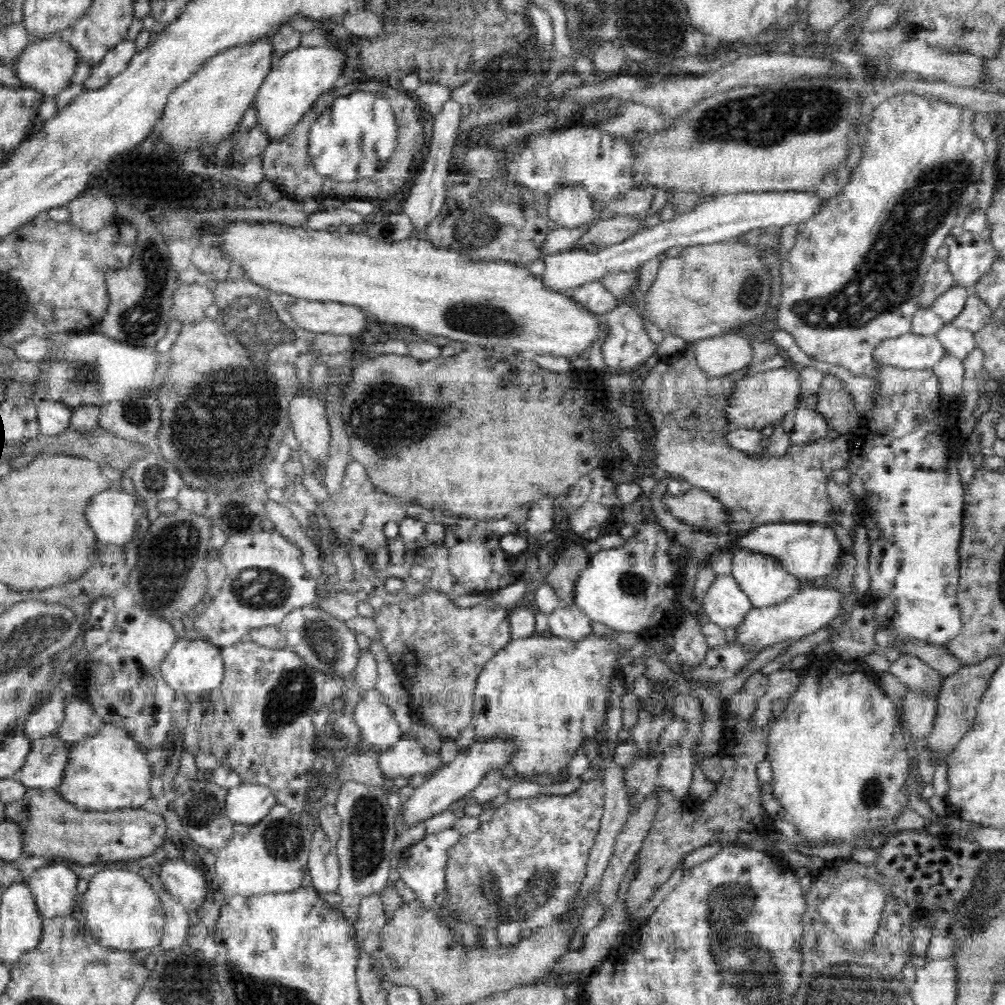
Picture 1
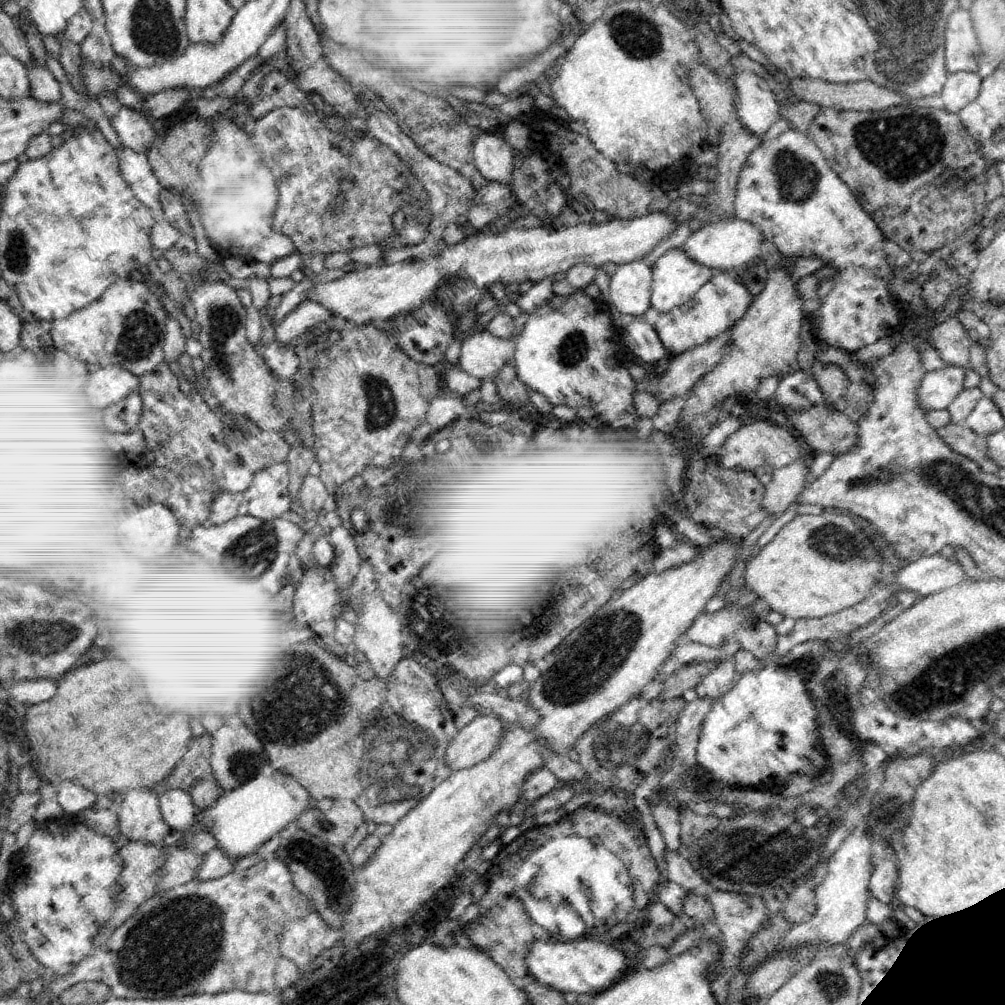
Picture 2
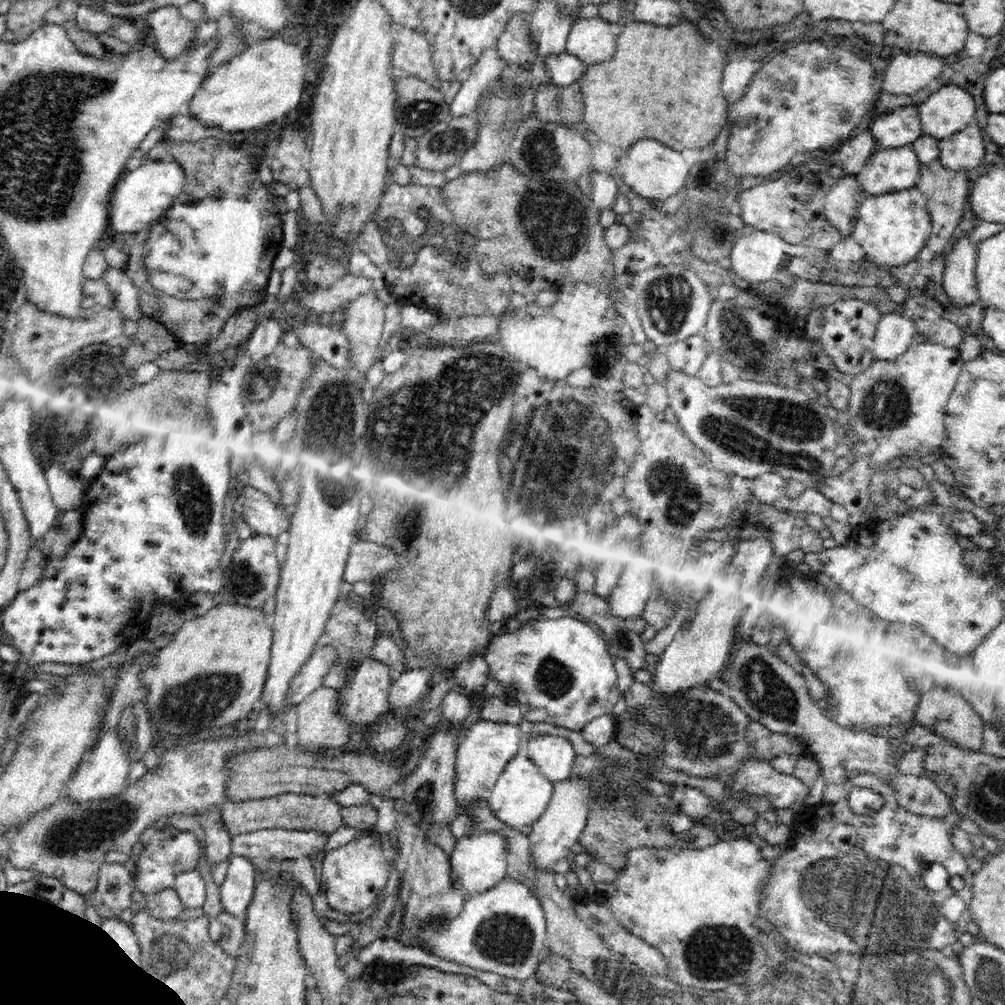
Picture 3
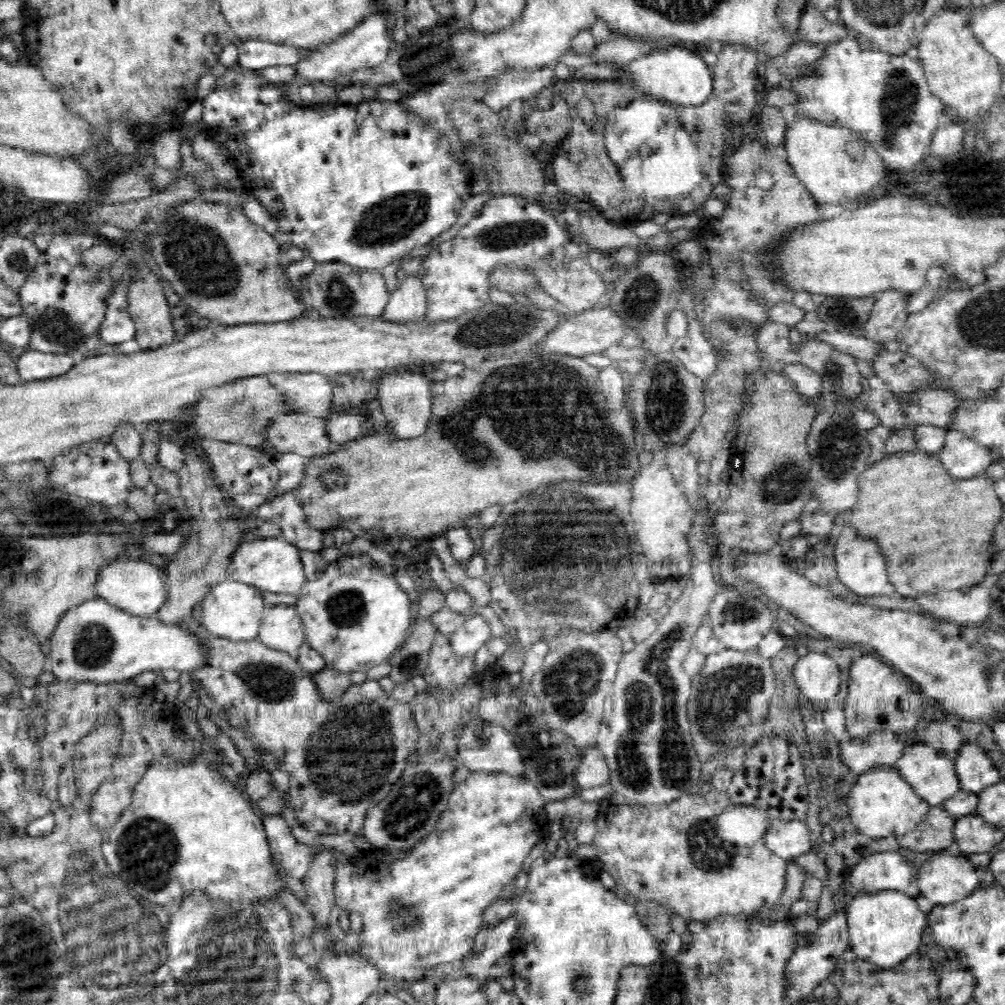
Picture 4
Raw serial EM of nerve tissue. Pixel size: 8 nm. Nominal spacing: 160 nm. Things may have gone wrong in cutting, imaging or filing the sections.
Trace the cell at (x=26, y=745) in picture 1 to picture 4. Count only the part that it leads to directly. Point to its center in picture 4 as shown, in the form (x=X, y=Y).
(x=975, y=772)

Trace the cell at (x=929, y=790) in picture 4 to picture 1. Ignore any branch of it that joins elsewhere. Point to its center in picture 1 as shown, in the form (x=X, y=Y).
(x=44, y=768)

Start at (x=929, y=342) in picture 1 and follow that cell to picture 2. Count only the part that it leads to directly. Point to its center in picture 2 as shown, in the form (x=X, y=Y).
(x=938, y=388)

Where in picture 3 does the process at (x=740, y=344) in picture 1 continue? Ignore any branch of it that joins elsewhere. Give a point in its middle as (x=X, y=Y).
(x=320, y=726)

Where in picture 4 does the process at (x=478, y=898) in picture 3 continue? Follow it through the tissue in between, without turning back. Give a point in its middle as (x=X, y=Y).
(x=95, y=642)

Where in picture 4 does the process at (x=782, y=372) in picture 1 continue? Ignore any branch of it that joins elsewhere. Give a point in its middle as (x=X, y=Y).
(x=307, y=436)

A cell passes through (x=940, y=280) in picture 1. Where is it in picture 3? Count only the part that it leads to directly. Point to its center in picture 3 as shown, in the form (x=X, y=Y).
(x=321, y=812)

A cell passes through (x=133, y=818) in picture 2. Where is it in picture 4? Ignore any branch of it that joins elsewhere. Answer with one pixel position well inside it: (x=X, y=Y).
(x=964, y=457)

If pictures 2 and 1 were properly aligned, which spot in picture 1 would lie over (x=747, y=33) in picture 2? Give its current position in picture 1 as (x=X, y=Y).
(x=961, y=765)

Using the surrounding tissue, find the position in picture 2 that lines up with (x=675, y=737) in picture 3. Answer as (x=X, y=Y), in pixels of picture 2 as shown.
(x=519, y=217)

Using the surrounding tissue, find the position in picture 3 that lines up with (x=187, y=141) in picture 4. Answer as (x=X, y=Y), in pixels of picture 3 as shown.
(x=66, y=691)

